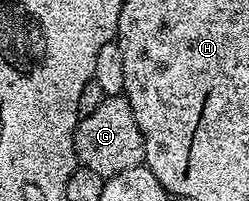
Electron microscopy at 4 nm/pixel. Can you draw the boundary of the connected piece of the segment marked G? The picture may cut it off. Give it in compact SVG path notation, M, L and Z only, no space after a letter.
M125 95L106 97L100 107L92 111L92 115L79 120L74 132L74 153L81 168L96 171L96 175L103 179L120 175L120 171L128 171L128 167L136 167L145 162L144 139Z

